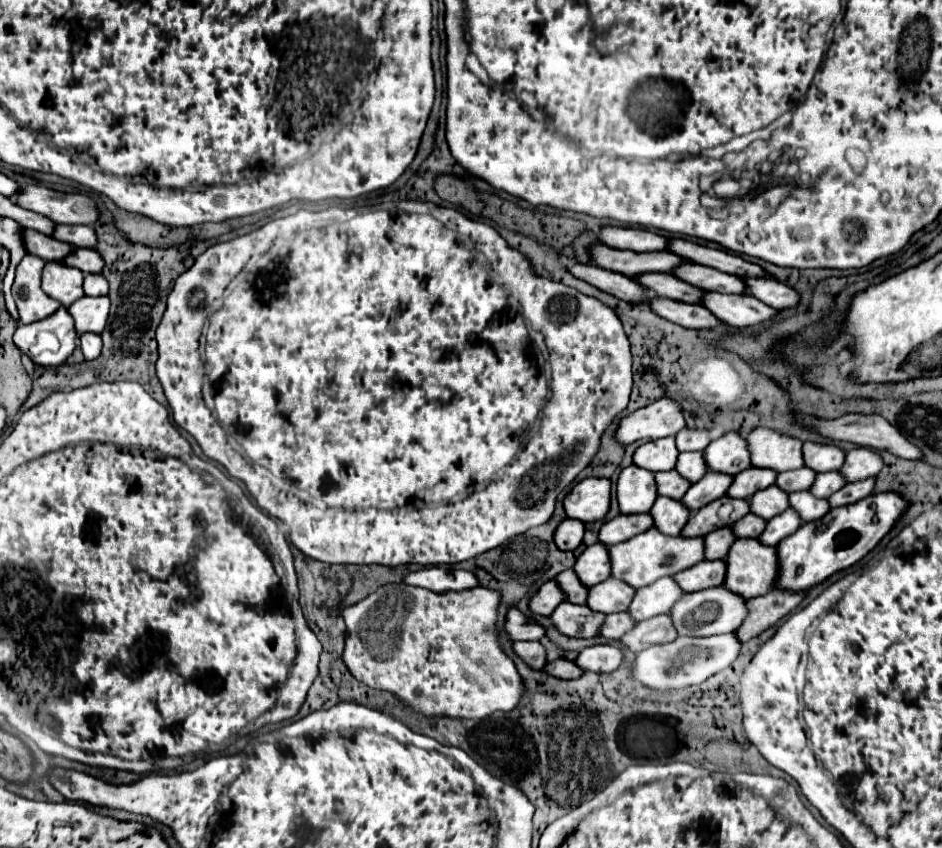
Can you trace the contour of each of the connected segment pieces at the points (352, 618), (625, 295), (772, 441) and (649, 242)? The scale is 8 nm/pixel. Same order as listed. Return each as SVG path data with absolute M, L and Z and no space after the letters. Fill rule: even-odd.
M405 583L385 585L343 611L343 619L347 623L343 661L353 677L367 687L387 689L403 699L411 709L429 717L447 715L485 719L495 711L511 711L523 695L523 683L513 661L497 643L495 619L499 597L501 595L497 591L483 587L435 595L427 589L409 587Z
M581 263L567 267L567 271L571 275L575 275L577 279L583 279L589 285L593 285L593 287L605 291L605 293L611 293L611 295L615 295L619 299L625 299L627 303L639 305L639 303L647 301L645 289L631 277L601 269L597 265L581 265Z
M757 427L745 437L745 441L747 449L751 451L751 465L759 469L773 469L781 473L803 467L803 443L799 439Z
M607 225L607 227L601 227L597 237L603 245L613 247L613 249L631 249L631 251L637 251L637 253L667 249L665 237L651 233L651 231L645 231L645 229Z

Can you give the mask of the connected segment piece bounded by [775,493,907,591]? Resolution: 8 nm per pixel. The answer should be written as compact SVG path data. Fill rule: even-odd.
M895 493L869 495L853 505L831 509L823 519L801 525L793 535L777 545L779 551L779 579L775 589L809 591L833 573L851 567L865 557L893 527L893 523L907 509L907 501Z

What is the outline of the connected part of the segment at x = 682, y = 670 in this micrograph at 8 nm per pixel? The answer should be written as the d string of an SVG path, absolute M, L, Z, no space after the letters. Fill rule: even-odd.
M733 633L705 637L705 639L703 637L699 637L699 639L697 637L677 637L671 643L655 645L655 647L649 647L649 649L637 653L633 663L629 665L629 673L631 673L631 679L635 679L637 683L641 683L649 689L675 691L675 689L699 685L707 677L729 667L737 659L739 649L741 649L741 643L737 641L737 637Z

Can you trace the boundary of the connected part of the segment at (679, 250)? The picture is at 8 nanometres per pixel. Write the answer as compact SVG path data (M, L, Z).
M671 239L671 253L679 255L681 259L691 259L691 263L713 267L717 271L729 273L729 275L763 275L765 271L759 265L753 265L737 255L729 255L727 251L721 249L711 249L705 245L697 245L685 239Z

